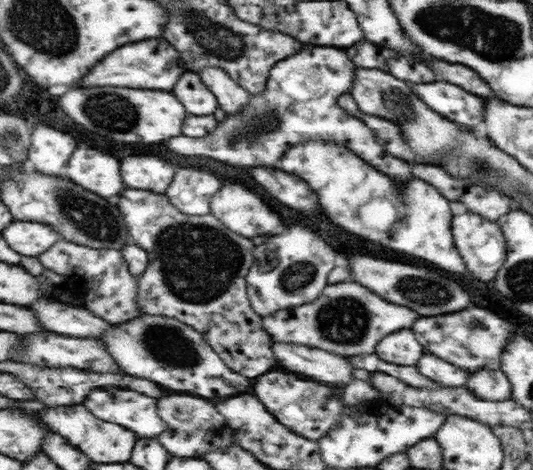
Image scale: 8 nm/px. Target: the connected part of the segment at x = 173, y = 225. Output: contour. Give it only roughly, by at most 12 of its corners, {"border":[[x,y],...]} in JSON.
{"border":[[121,194],[152,258],[143,315],[200,330],[233,370],[279,365],[252,305],[255,242],[168,194]]}

